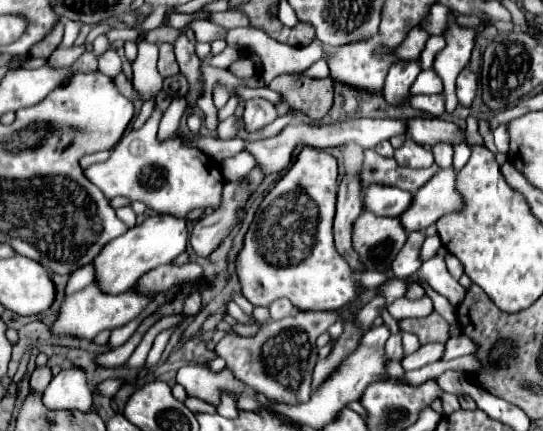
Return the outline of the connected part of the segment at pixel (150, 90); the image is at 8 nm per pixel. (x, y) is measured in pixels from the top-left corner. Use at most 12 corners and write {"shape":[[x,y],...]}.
{"shape":[[142,40],[132,64],[133,85],[141,101],[163,86],[159,51]]}

